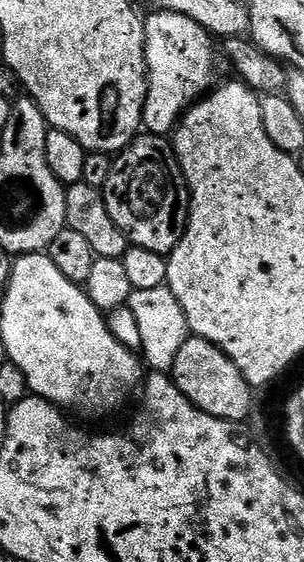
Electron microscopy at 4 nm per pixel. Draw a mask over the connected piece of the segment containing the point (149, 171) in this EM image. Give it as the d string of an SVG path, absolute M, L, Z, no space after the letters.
M138 144L127 145L111 160L110 172L100 186L100 200L112 223L126 236L131 246L169 255L180 240L179 230L174 230L178 197L174 194L174 185L166 174L161 155L150 145Z

